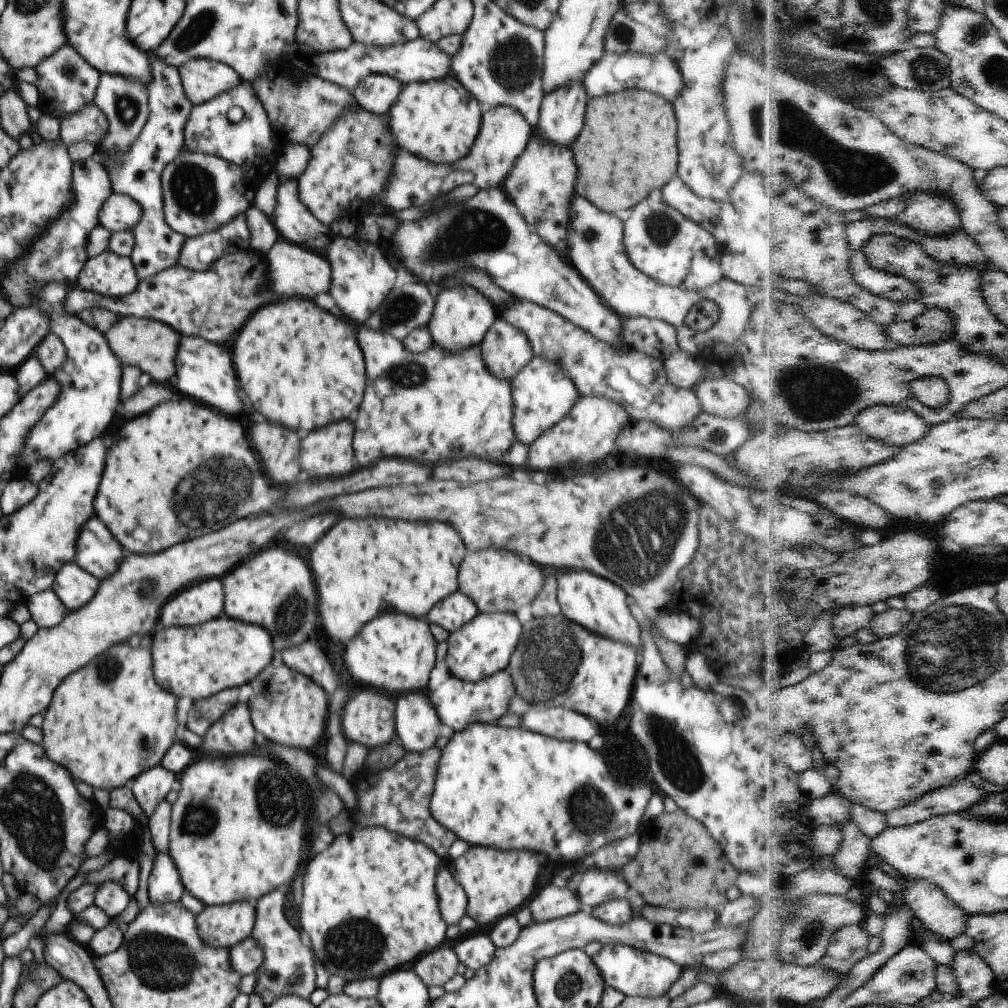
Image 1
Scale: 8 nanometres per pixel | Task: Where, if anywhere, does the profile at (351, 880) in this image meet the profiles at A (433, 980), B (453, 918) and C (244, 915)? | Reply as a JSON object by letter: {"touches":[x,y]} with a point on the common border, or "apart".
{"A":{"touches":[427,952]},"B":{"touches":[437,897]},"C":"apart"}

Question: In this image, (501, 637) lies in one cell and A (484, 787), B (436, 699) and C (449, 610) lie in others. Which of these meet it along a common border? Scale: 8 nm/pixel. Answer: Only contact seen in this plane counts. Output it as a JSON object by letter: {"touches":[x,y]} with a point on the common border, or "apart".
{"A":"apart","B":{"touches":[478,679]},"C":{"touches":[465,623]}}

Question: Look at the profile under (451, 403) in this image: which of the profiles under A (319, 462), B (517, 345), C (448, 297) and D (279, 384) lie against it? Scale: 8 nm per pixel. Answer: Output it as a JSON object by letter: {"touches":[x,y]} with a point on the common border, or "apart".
{"A":{"touches":[352,445]},"B":{"touches":[489,370]},"C":{"touches":[453,351]},"D":{"touches":[364,366]}}

